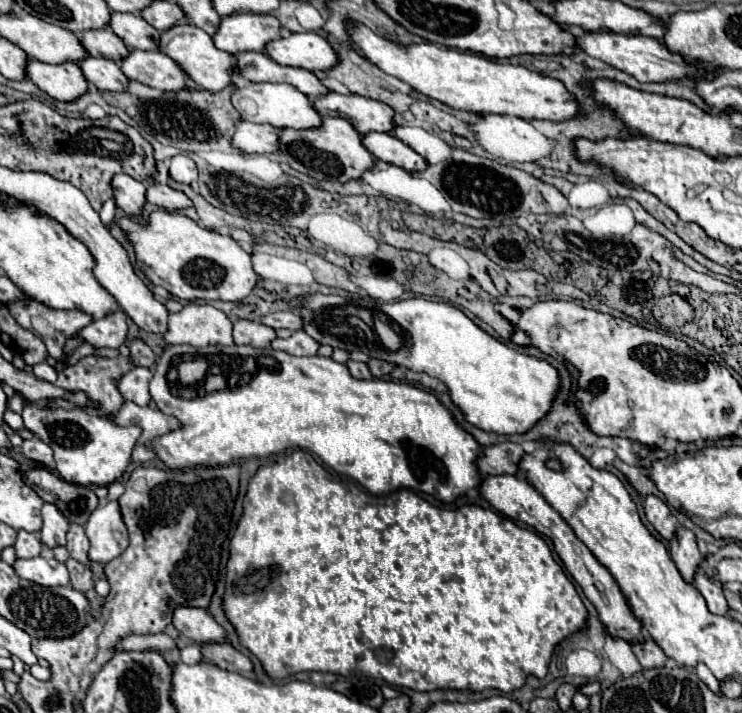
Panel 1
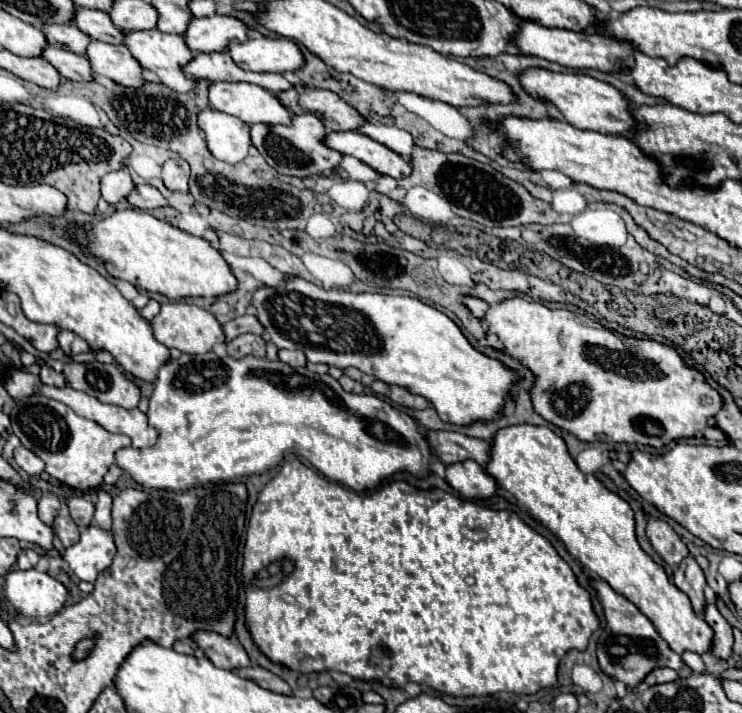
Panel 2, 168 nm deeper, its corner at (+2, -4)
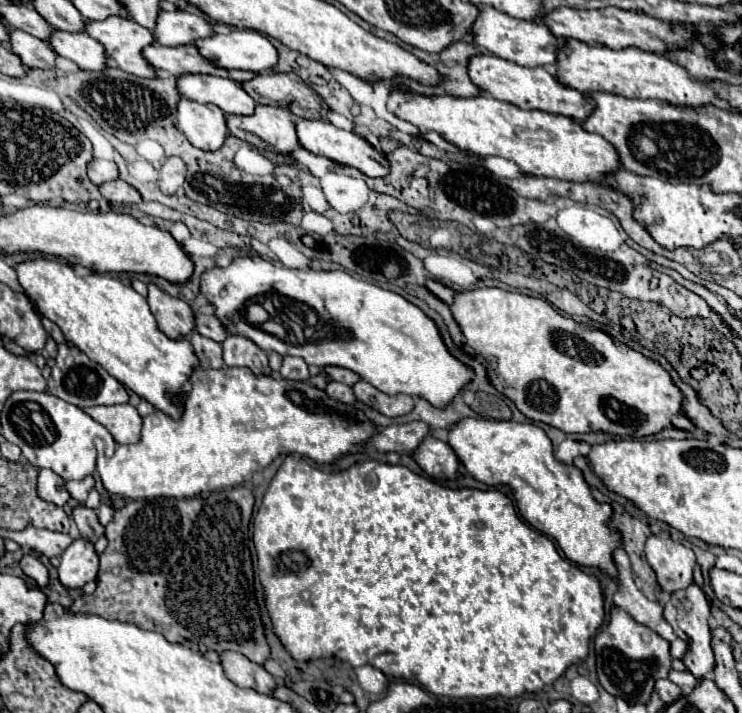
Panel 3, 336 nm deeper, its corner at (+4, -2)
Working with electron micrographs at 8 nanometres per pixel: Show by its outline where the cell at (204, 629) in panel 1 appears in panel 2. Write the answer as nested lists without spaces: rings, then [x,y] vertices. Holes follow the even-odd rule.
[[[196,630],[192,634],[192,640],[196,642],[198,648],[204,650],[206,658],[224,668],[224,670],[236,670],[242,666],[250,666],[250,658],[244,652],[244,648],[228,636],[216,634],[216,632],[208,632],[208,630]]]

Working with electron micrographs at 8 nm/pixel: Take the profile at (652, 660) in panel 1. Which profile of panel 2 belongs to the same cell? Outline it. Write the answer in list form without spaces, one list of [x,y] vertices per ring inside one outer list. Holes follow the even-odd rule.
[[[654,668],[648,676],[646,676],[646,684],[654,686],[660,682],[672,682],[678,678],[678,672],[674,672],[672,668]]]

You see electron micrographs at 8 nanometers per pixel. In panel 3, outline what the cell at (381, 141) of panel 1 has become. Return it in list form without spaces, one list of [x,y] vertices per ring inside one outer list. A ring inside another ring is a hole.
[[[296,118],[294,120],[296,124],[296,136],[298,136],[298,142],[304,150],[316,154],[316,156],[322,156],[322,158],[330,158],[342,166],[352,166],[356,170],[360,170],[362,174],[370,176],[370,178],[382,178],[386,176],[388,172],[388,164],[386,164],[386,158],[376,152],[364,138],[360,138],[358,134],[354,132],[348,132],[348,130],[342,130],[342,128],[336,128],[332,126],[330,122],[324,122],[324,120],[304,120],[304,118]]]

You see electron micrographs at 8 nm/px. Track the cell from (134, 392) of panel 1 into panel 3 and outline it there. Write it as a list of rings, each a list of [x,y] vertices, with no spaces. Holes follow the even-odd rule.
[[[58,344],[56,366],[52,368],[52,376],[48,380],[48,392],[74,404],[74,406],[80,406],[80,408],[88,408],[88,406],[96,406],[96,404],[124,404],[124,402],[128,402],[126,388],[114,376],[110,376],[100,364],[92,362],[78,348],[66,346],[66,344]]]

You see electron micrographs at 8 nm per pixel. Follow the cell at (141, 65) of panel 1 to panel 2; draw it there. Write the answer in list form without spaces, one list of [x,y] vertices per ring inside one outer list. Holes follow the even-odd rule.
[[[92,40],[86,50],[86,56],[92,62],[92,70],[100,76],[108,76],[128,88],[142,88],[146,84],[144,68],[124,44],[114,46]]]

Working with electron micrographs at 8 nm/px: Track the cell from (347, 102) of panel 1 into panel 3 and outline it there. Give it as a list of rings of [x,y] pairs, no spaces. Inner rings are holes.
[[[256,74],[252,80],[240,84],[256,104],[276,104],[288,108],[298,118],[316,120],[318,116],[324,120],[330,110],[322,98],[306,86],[296,74]]]

